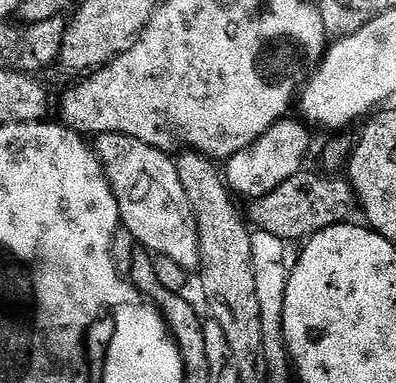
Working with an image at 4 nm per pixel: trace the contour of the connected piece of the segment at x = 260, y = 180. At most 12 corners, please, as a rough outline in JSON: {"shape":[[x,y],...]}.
{"shape":[[277,121],[226,158],[232,194],[264,197],[304,168],[313,137]]}

